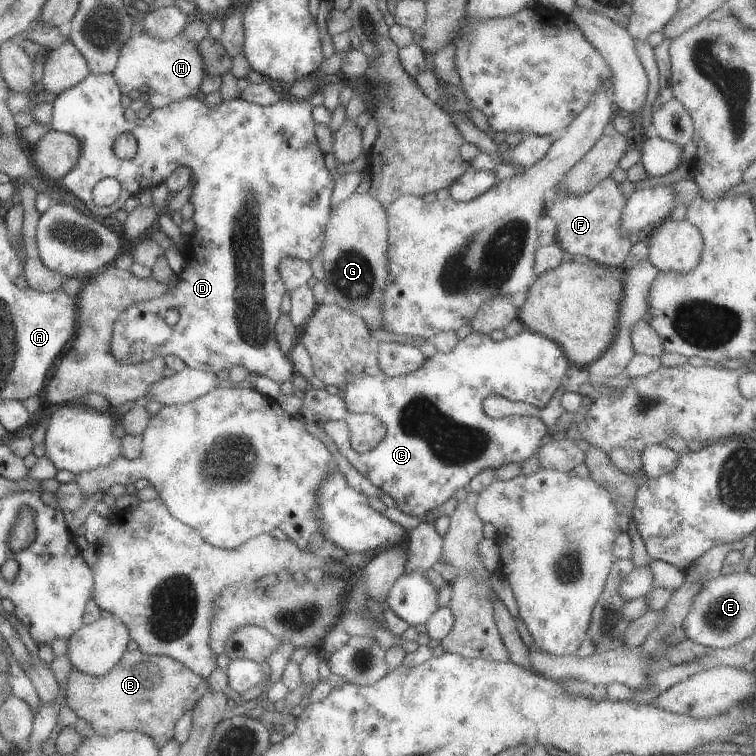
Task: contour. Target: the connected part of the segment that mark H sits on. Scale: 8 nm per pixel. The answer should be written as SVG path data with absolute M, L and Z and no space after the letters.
M140 21L133 24L131 34L120 48L116 67L110 74L122 95L144 86L150 95L148 104L153 110L200 96L199 87L206 76L202 56L194 42L188 42L182 33L170 39L158 39L144 31Z

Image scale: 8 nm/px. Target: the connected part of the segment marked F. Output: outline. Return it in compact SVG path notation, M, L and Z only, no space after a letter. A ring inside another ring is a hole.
M608 176L580 195L570 193L563 182L564 178L556 184L554 200L548 205L544 204L541 213L556 221L556 244L568 258L591 261L608 269L626 265L630 261L629 251L633 245L621 232L627 199L622 194L620 182Z

